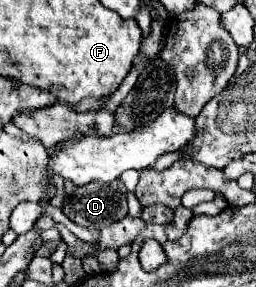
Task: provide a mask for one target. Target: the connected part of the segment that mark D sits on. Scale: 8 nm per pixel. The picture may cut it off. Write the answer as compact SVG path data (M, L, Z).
M111 181L109 185L85 185L79 187L71 197L65 199L63 213L77 225L87 229L103 229L127 217L127 189L119 181Z

